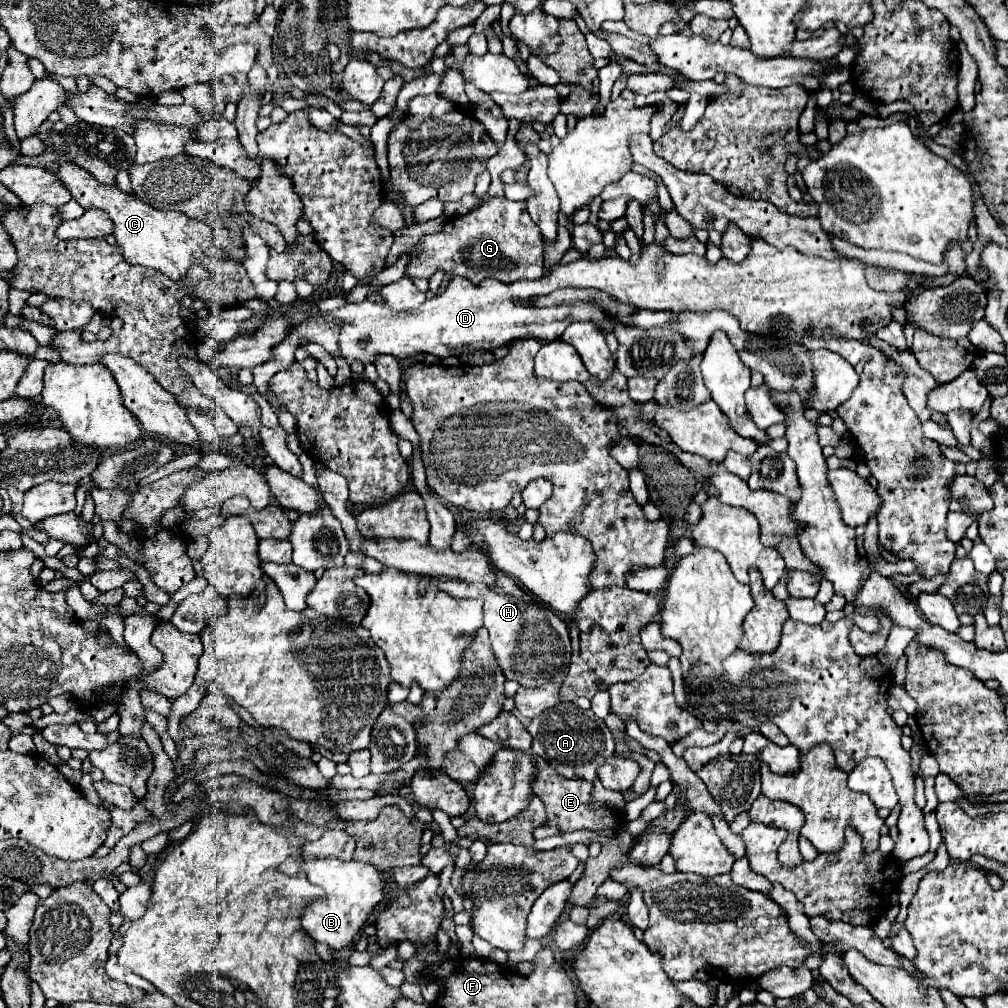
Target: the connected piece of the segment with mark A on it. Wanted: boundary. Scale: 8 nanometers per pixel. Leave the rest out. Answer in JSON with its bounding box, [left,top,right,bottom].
[528,703,614,783]

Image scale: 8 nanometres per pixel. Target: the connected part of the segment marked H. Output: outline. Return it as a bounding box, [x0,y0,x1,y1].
[438,571,570,687]

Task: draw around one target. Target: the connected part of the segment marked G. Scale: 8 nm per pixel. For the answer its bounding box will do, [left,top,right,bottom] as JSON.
[406,197,544,285]

